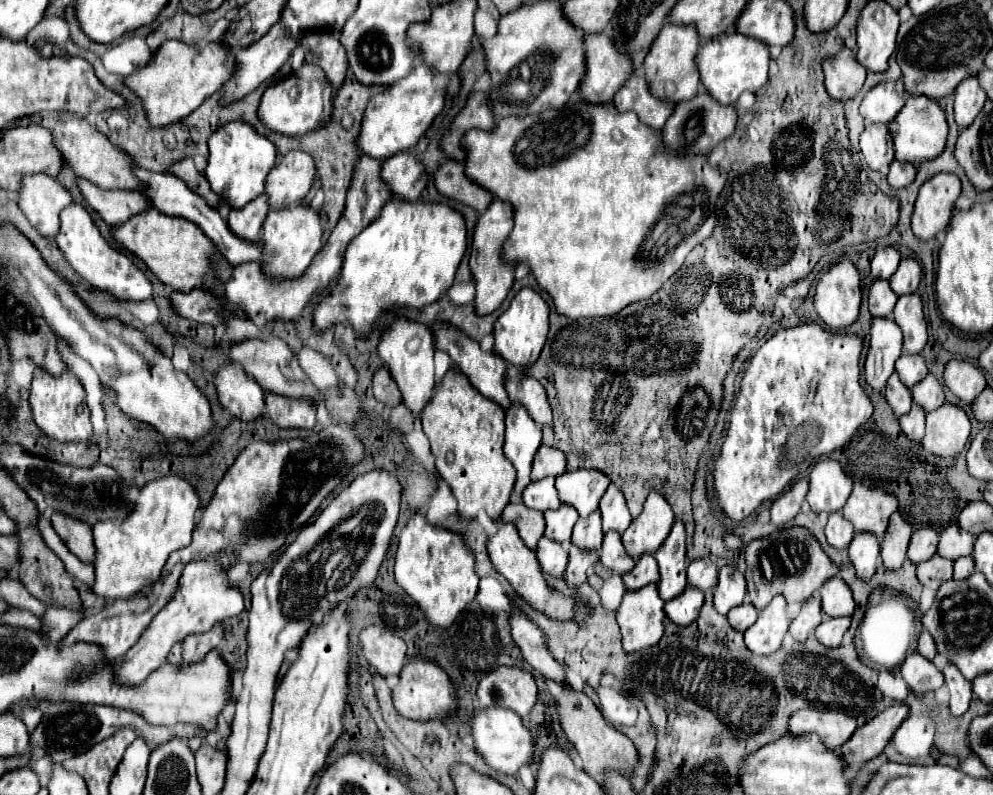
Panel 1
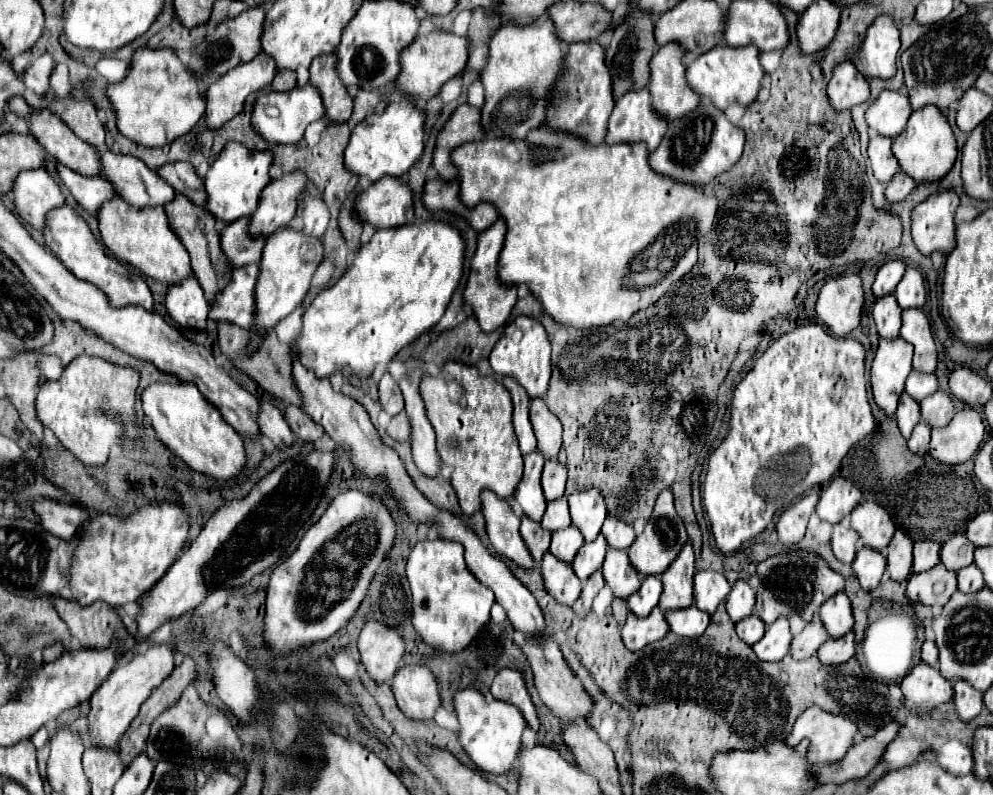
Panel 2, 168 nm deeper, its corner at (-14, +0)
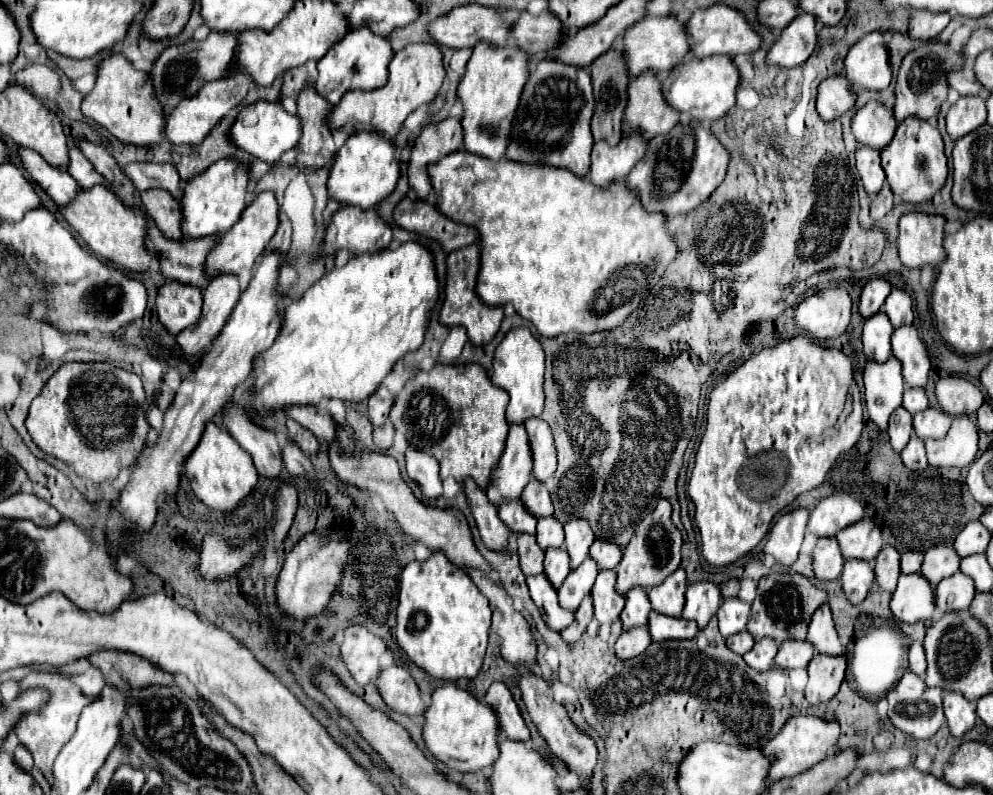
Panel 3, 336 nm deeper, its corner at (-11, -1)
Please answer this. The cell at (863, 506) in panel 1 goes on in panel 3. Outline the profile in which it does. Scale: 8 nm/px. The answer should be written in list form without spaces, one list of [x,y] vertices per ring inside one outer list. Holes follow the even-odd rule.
[[[862,518],[848,528],[842,528],[838,534],[838,544],[842,548],[844,558],[860,558],[874,560],[882,550],[882,530],[870,518]]]

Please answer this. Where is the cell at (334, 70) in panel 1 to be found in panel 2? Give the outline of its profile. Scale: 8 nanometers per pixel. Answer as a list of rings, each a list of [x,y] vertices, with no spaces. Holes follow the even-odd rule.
[[[335,53],[313,59],[309,73],[309,83],[321,93],[325,117],[331,123],[345,123],[351,117],[353,101],[335,73]]]

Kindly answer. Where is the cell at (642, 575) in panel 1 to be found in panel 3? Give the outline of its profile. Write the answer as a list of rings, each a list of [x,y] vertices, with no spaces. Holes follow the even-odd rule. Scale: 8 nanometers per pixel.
[[[632,588],[626,594],[626,606],[624,606],[622,614],[620,614],[624,630],[646,624],[650,610],[652,608],[650,608],[650,600],[648,600],[648,592],[644,588]]]

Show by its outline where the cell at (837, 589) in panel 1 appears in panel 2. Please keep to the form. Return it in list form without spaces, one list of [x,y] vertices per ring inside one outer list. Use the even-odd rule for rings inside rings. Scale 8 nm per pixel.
[[[837,593],[831,599],[827,599],[821,605],[819,617],[831,639],[841,639],[847,631],[853,629],[851,605],[849,605],[849,599],[845,593]]]

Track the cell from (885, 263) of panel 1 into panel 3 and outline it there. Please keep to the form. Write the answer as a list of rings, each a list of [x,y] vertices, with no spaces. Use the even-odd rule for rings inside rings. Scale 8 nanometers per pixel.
[[[872,278],[864,286],[864,290],[862,290],[862,296],[860,296],[860,314],[864,318],[876,314],[882,308],[882,304],[884,304],[886,296],[890,294],[890,290],[892,290],[892,286],[890,286],[890,282],[886,278]]]

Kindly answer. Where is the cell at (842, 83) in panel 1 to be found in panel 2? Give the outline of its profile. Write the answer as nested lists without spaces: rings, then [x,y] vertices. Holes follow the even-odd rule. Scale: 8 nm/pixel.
[[[845,61],[833,69],[833,77],[827,85],[827,97],[835,111],[845,111],[869,99],[869,83],[855,65],[851,65],[851,61]]]

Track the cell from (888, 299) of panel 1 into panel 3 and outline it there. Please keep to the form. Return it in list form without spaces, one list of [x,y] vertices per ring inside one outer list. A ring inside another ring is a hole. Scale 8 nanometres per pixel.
[[[878,312],[876,316],[868,318],[862,334],[864,354],[878,362],[888,360],[892,354],[892,348],[890,348],[892,332],[894,332],[892,322],[888,322],[888,316],[884,316],[884,312]]]

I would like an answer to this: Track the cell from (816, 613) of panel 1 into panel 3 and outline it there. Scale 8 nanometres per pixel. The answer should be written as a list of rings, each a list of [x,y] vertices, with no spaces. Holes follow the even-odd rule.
[[[786,640],[780,644],[780,650],[774,662],[782,668],[802,668],[814,656],[814,646],[808,640]]]

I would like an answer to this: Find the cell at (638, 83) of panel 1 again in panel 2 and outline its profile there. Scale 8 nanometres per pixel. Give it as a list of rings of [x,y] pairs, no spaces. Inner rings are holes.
[[[647,89],[629,91],[617,103],[607,123],[605,145],[645,143],[647,151],[655,151],[667,131],[667,121],[651,107]]]

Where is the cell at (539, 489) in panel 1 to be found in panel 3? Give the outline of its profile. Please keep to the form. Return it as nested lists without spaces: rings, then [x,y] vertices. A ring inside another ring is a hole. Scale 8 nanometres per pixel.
[[[546,516],[538,520],[538,534],[536,534],[538,546],[542,550],[550,546],[562,546],[564,544],[564,530],[562,524],[554,516]]]

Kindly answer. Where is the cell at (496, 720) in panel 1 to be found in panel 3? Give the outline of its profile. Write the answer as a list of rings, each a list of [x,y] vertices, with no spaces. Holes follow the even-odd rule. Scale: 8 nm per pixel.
[[[446,684],[436,688],[432,694],[432,704],[424,714],[424,740],[432,754],[442,760],[448,768],[458,772],[476,772],[490,770],[498,758],[498,738],[500,722],[498,714],[486,702],[480,702],[470,692]]]

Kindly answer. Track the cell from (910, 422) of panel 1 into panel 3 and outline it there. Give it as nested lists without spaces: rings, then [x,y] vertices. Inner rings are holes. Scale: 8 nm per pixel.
[[[914,434],[910,438],[910,442],[906,444],[906,448],[900,452],[902,456],[902,462],[908,470],[924,470],[928,466],[926,462],[926,450],[924,450],[924,442]]]

